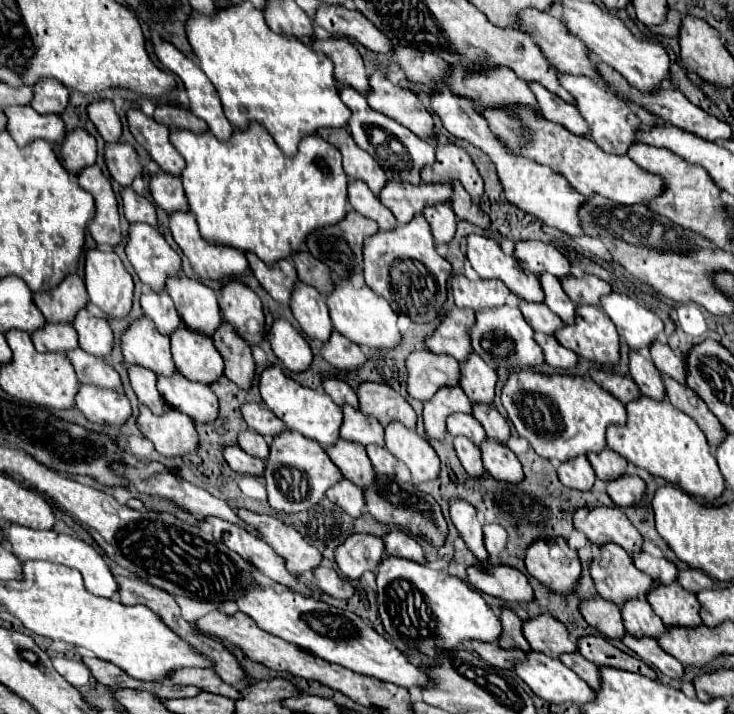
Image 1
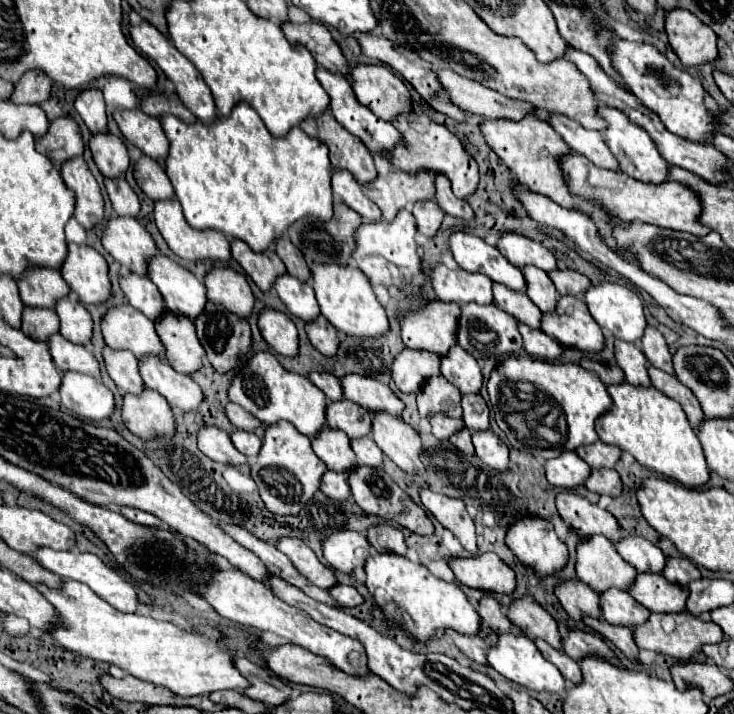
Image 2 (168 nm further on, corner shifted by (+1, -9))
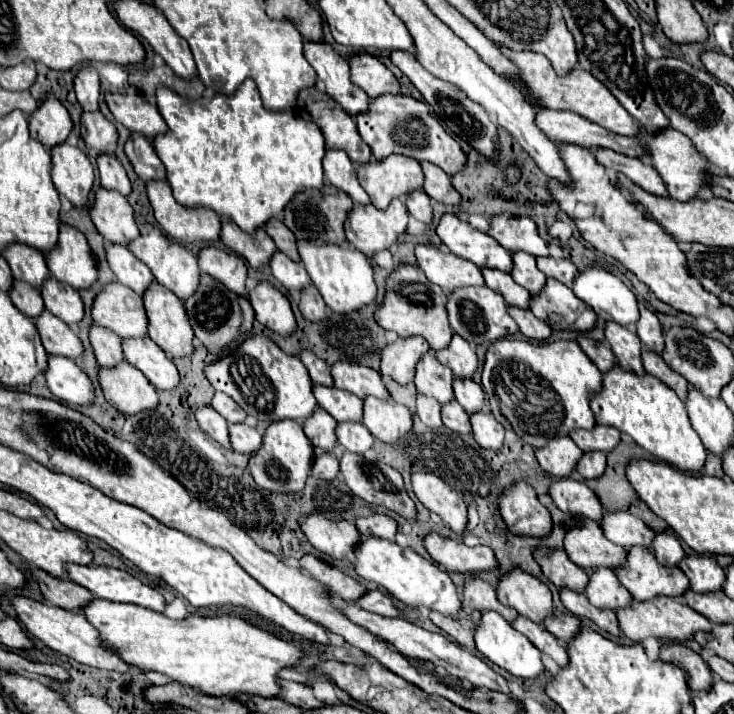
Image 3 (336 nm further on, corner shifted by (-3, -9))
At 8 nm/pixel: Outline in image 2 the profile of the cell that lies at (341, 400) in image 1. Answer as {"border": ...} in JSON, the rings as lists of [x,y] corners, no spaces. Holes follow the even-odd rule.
{"border":[[[314,370],[314,372],[308,374],[308,378],[326,394],[328,400],[338,402],[338,400],[344,398],[344,396],[342,396],[340,380],[338,380],[336,376],[332,376],[332,374],[328,374],[328,372],[316,372],[316,370]]]}

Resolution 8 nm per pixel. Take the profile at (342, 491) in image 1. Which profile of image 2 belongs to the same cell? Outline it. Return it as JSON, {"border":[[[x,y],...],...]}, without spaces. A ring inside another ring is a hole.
{"border":[[[326,470],[322,476],[322,488],[320,488],[328,498],[334,500],[346,500],[350,498],[350,486],[346,482],[346,474],[334,474],[332,470]]]}

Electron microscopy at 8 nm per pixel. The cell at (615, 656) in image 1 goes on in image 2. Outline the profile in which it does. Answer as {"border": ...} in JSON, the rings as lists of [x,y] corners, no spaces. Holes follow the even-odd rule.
{"border":[[[572,628],[568,630],[568,634],[562,638],[562,648],[564,652],[574,658],[574,660],[580,660],[584,658],[586,654],[600,654],[604,656],[606,660],[614,662],[620,666],[618,658],[614,656],[614,652],[604,644],[604,640],[598,636],[598,634],[588,634],[584,630],[578,630],[578,628]]]}

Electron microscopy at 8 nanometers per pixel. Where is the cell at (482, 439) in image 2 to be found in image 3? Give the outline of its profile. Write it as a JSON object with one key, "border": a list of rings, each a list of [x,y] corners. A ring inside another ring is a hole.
{"border":[[[478,412],[470,416],[472,422],[472,434],[474,440],[484,448],[484,450],[500,450],[504,442],[504,428],[500,422],[490,412]]]}

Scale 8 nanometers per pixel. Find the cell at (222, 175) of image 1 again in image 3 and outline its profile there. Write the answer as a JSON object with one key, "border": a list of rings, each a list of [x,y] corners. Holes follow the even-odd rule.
{"border":[[[246,80],[240,90],[232,96],[216,94],[212,100],[182,102],[172,90],[158,90],[158,110],[168,124],[168,132],[156,136],[154,148],[168,170],[168,182],[172,186],[174,198],[184,208],[208,208],[220,218],[236,222],[244,232],[252,234],[264,228],[268,220],[282,218],[284,208],[290,200],[306,190],[322,190],[326,186],[322,158],[326,154],[324,138],[314,122],[304,120],[292,110],[284,114],[270,114],[258,98],[254,82]]]}

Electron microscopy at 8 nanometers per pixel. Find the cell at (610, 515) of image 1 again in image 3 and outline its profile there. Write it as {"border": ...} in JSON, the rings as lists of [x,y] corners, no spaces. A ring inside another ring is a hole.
{"border":[[[564,478],[550,486],[550,498],[562,512],[570,512],[574,518],[586,518],[592,522],[602,522],[604,508],[596,494],[582,482]]]}

